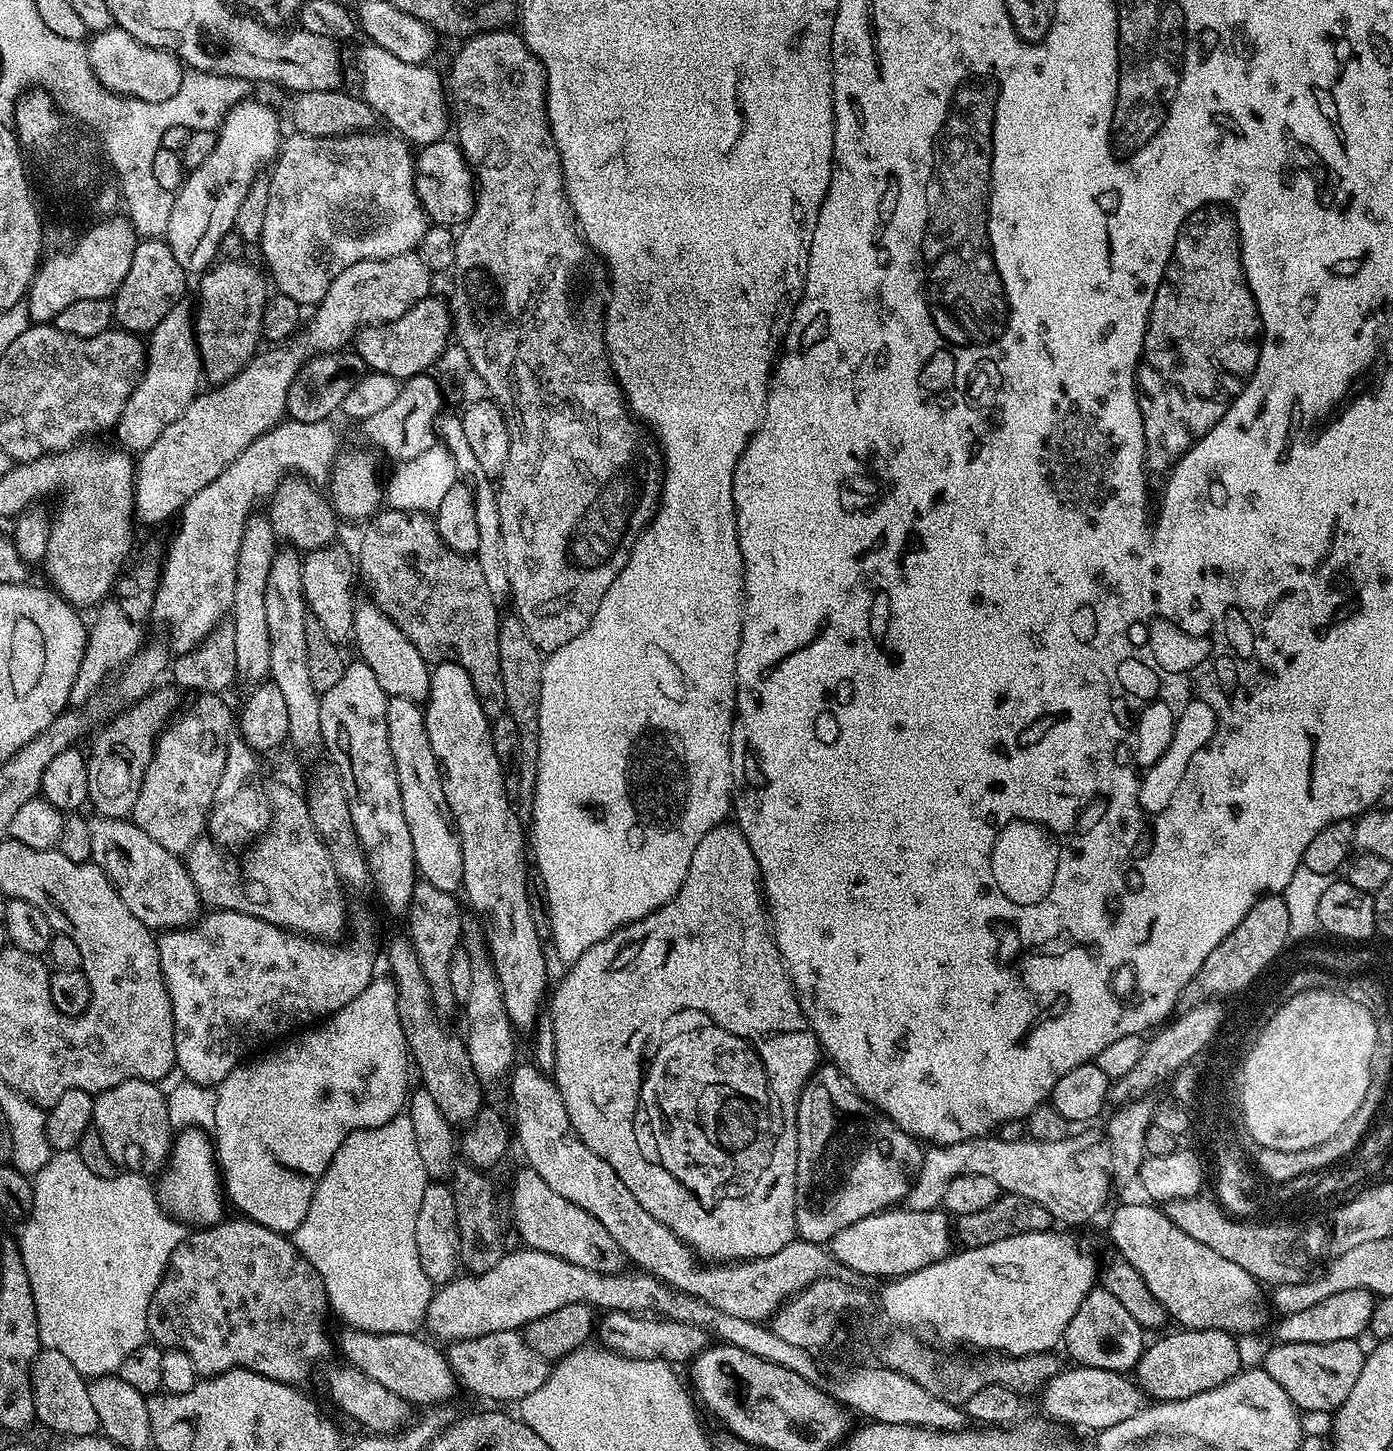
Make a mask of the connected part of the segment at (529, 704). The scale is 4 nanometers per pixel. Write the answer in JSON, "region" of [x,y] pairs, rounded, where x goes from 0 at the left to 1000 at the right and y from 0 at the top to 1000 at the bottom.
{"region":[[[370,423],[363,424],[358,434],[358,451],[360,456],[360,476],[363,478],[363,493],[372,498],[372,506],[375,506],[375,522],[372,530],[372,547],[369,549],[371,555],[381,553],[385,544],[386,510],[386,487],[389,478],[389,462],[391,453],[387,447],[382,445],[376,429]]]}

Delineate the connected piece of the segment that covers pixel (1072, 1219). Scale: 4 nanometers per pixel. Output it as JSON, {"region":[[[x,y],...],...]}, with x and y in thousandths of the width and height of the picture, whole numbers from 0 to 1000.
{"region":[[[778,780],[776,783],[772,782],[767,782],[764,786],[760,787],[745,787],[740,784],[736,784],[731,787],[719,787],[717,782],[710,782],[709,783],[703,783],[698,786],[694,786],[693,787],[688,787],[687,788],[678,788],[677,790],[669,790],[665,792],[663,795],[663,800],[660,804],[660,808],[658,810],[657,813],[655,814],[655,819],[652,821],[650,825],[651,832],[659,834],[660,835],[668,835],[674,833],[678,829],[678,824],[679,823],[679,817],[682,817],[682,815],[685,815],[685,812],[688,810],[693,810],[693,809],[699,809],[700,810],[707,810],[708,812],[714,812],[714,815],[716,815],[719,822],[725,824],[733,824],[734,826],[739,826],[742,828],[745,828],[748,831],[751,831],[751,834],[754,834],[756,841],[762,843],[764,845],[770,845],[767,844],[778,844],[780,841],[784,841],[790,835],[793,833],[793,829],[795,827],[795,819],[797,819],[797,811],[795,807],[795,790],[795,788],[791,785],[787,780]]]}

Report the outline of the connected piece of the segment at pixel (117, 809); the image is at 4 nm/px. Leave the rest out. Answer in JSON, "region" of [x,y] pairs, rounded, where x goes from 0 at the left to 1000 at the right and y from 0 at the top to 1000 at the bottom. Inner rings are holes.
{"region":[[[126,473],[115,474],[106,478],[97,485],[90,487],[87,493],[83,493],[69,507],[66,513],[66,518],[63,522],[63,554],[69,559],[70,563],[78,562],[88,565],[94,563],[96,558],[96,553],[99,553],[99,544],[102,542],[102,536],[105,533],[105,528],[108,528],[109,522],[109,514],[112,512],[112,508],[118,504],[121,496],[127,490]]]}

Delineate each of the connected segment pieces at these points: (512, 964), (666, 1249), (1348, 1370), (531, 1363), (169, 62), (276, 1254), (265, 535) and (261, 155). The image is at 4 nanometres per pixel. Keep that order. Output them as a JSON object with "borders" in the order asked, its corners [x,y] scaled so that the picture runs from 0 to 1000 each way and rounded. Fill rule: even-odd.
{"borders":[[[[328,458],[312,458],[309,461],[310,467],[309,467],[309,474],[307,476],[307,481],[306,487],[304,488],[304,497],[306,498],[306,506],[309,509],[309,514],[312,517],[312,522],[316,526],[316,535],[317,536],[317,544],[320,547],[320,553],[322,558],[324,563],[325,569],[330,575],[330,582],[332,583],[332,610],[332,617],[336,617],[336,620],[339,622],[339,626],[342,629],[341,631],[346,635],[347,640],[347,650],[350,652],[350,658],[353,663],[353,668],[356,670],[358,677],[360,680],[360,691],[363,691],[363,699],[366,702],[368,709],[371,712],[381,712],[385,708],[388,700],[388,691],[391,691],[392,684],[394,683],[393,678],[393,662],[391,660],[391,649],[386,644],[386,641],[383,638],[383,633],[380,633],[380,622],[378,619],[378,602],[380,596],[376,595],[376,590],[378,593],[378,571],[375,567],[374,563],[371,562],[371,558],[369,556],[368,552],[366,551],[365,546],[362,544],[362,531],[358,525],[358,520],[355,517],[355,511],[353,511],[353,500],[350,493],[346,489],[343,478],[340,476],[340,470],[337,470],[337,465],[335,465],[335,462],[332,462],[332,459]]],[[[371,733],[364,745],[365,758],[368,760],[366,775],[369,778],[370,788],[370,786],[373,788],[376,797],[379,799],[377,800],[388,810],[389,814],[392,815],[397,822],[402,823],[403,826],[412,831],[417,832],[429,840],[437,848],[438,853],[441,853],[446,859],[450,868],[454,872],[457,871],[456,873],[460,877],[470,879],[486,890],[491,890],[505,898],[509,898],[510,900],[515,901],[521,906],[546,911],[551,910],[566,896],[576,889],[579,889],[585,882],[589,881],[594,877],[592,876],[594,875],[594,871],[596,872],[595,861],[592,858],[579,856],[574,853],[561,859],[559,864],[553,864],[550,867],[531,870],[504,870],[503,866],[497,862],[497,859],[491,857],[490,853],[487,853],[484,848],[475,845],[475,842],[472,842],[472,839],[469,839],[467,834],[463,834],[461,828],[458,828],[458,826],[455,826],[455,823],[449,820],[449,815],[447,815],[447,812],[444,812],[444,809],[441,809],[441,806],[438,806],[438,804],[432,801],[432,798],[429,798],[429,795],[426,795],[426,793],[424,793],[424,790],[421,790],[418,784],[415,784],[415,782],[409,776],[409,771],[406,768],[406,759],[403,759],[403,754],[399,750],[398,744],[385,736],[384,733],[378,733]]],[[[976,923],[963,925],[926,925],[914,926],[914,929],[907,935],[906,942],[930,968],[939,973],[958,974],[966,966],[969,958],[979,941],[980,930],[976,930]],[[937,970],[937,971],[936,971]]],[[[373,917],[346,919],[345,921],[326,924],[321,927],[320,934],[330,956],[350,965],[373,966],[389,955],[395,945],[394,938],[380,930]]],[[[83,18],[77,19],[75,22],[70,22],[63,30],[65,45],[73,57],[73,59],[78,63],[101,69],[102,70],[119,70],[119,68],[125,68],[131,59],[134,52],[133,45],[124,36],[118,36],[116,33],[108,33],[99,29],[90,21]]],[[[164,839],[157,844],[151,844],[150,846],[136,848],[131,856],[125,861],[125,864],[122,864],[122,870],[108,895],[108,900],[105,906],[107,921],[116,930],[127,929],[136,933],[136,939],[139,939],[139,944],[146,950],[156,948],[166,943],[176,943],[203,954],[215,955],[216,953],[215,951],[220,950],[221,945],[229,937],[234,937],[238,932],[240,932],[239,924],[238,926],[235,924],[235,915],[233,913],[233,906],[236,906],[237,904],[233,884],[230,879],[223,873],[223,870],[220,870],[220,867],[205,850],[197,849],[177,839],[169,840]]],[[[182,353],[175,360],[174,374],[172,374],[171,390],[169,393],[168,415],[165,427],[168,431],[169,467],[172,471],[182,473],[193,465],[194,441],[191,433],[190,405],[195,385],[200,378],[198,369],[190,354]]],[[[183,68],[167,75],[157,86],[154,106],[134,119],[132,127],[126,133],[125,145],[122,145],[119,165],[132,188],[146,189],[153,184],[159,163],[169,158],[174,136],[177,136],[179,128],[187,121],[187,115],[195,114],[200,108],[202,99],[201,83],[197,76],[186,72]]]]}

